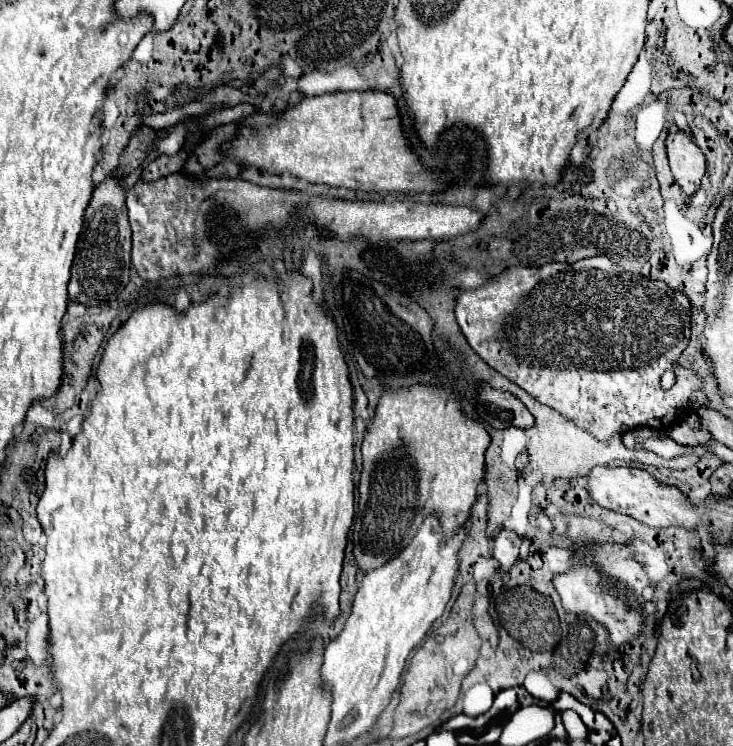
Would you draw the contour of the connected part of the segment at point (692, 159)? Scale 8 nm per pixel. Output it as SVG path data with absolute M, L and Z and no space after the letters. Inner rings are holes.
M670 131L666 137L666 153L670 169L678 185L686 195L700 189L700 181L706 173L706 159L694 137L686 131Z

